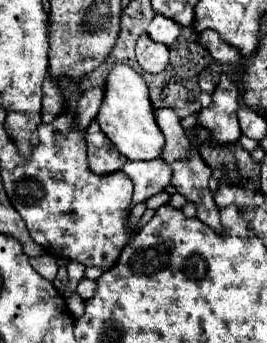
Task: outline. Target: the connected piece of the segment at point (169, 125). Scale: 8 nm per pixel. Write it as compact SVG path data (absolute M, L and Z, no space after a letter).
M170 108L156 110L156 122L158 122L158 126L160 126L160 130L162 130L164 138L166 138L160 158L168 160L168 162L172 164L172 168L174 168L174 180L172 180L170 184L172 184L172 186L176 188L176 192L182 194L188 202L196 204L196 208L198 208L196 218L202 220L202 222L208 224L214 232L220 234L220 232L222 232L220 214L218 214L218 208L216 208L216 204L214 204L214 200L212 200L212 192L208 190L208 180L210 180L210 176L212 176L212 170L206 166L206 162L202 162L202 158L200 158L200 154L198 154L196 150L190 150L190 140L188 140L188 136L186 136L184 128L180 126L180 118L176 116L174 110L170 110Z

